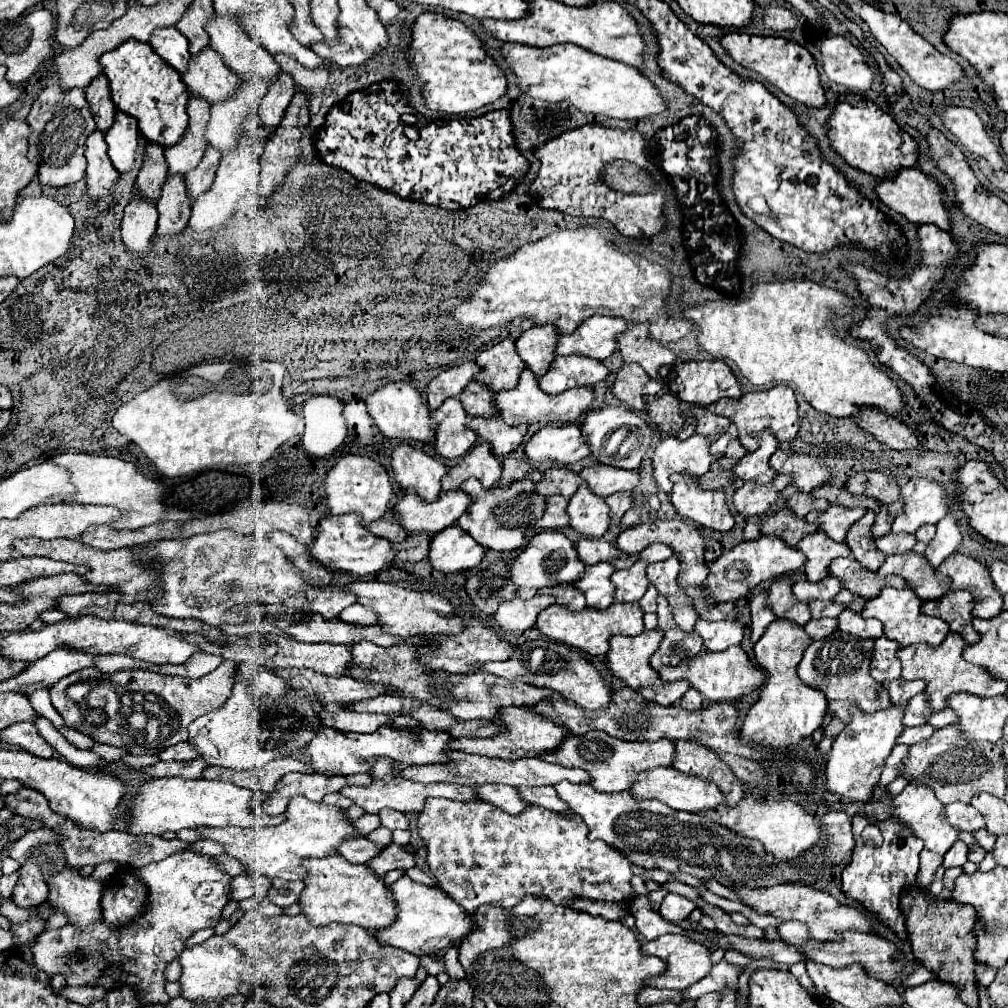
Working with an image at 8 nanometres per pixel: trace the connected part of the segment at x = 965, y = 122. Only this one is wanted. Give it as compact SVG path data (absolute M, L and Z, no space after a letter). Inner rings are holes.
M945 107L943 109L943 125L973 153L983 157L993 169L1003 169L1003 157L999 149L991 143L981 119L973 109L967 107Z

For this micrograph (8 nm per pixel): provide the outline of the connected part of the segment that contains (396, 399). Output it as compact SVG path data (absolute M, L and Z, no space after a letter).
M387 383L367 399L367 411L375 419L379 433L387 439L397 441L433 441L433 419L429 417L429 407L425 405L421 393L411 387L411 383Z

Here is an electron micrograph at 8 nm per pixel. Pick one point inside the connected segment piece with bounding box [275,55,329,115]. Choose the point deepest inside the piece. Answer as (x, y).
(311, 81)

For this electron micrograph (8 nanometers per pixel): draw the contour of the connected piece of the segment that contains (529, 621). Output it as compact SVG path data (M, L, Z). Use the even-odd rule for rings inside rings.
M535 595L529 601L513 599L507 603L501 603L497 613L493 615L501 629L505 631L525 631L535 625L537 615L547 609L553 603L553 597L549 595Z

